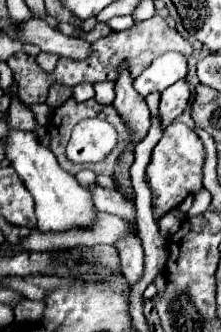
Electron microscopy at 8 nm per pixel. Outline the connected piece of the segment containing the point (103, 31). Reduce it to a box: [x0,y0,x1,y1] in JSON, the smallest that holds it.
[78,22,114,40]

